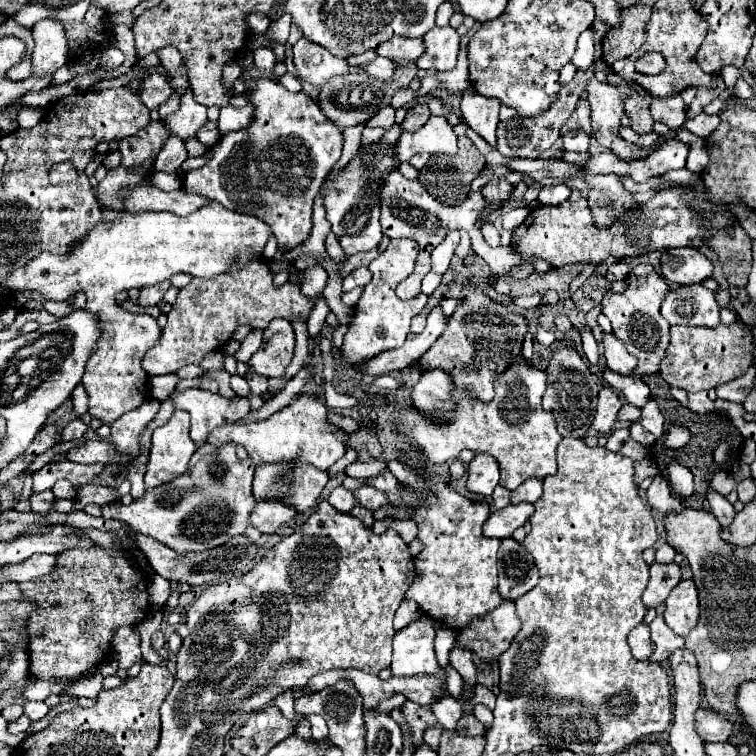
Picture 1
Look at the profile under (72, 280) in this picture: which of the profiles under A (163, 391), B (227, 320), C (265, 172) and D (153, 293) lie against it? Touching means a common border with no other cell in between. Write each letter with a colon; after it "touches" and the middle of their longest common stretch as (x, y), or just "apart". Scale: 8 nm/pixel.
A: touches (149, 387)
B: touches (227, 270)
C: touches (243, 213)
D: touches (154, 283)

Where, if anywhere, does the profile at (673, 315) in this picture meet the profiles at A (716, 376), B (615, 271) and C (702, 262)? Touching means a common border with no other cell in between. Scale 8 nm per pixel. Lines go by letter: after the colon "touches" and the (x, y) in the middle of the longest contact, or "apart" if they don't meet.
A: touches (696, 325)
B: apart
C: touches (686, 284)

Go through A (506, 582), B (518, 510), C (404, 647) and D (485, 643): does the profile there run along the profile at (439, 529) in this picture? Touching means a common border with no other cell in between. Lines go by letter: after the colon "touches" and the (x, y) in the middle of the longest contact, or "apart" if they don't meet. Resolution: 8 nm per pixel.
A: touches (497, 571)
B: touches (484, 533)
C: touches (429, 617)
D: touches (483, 616)

